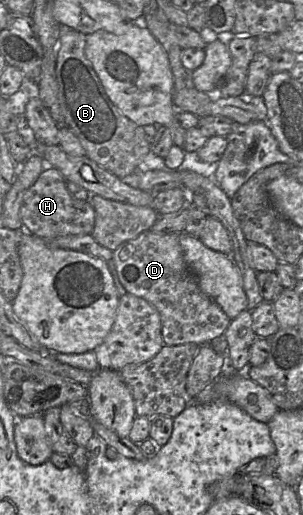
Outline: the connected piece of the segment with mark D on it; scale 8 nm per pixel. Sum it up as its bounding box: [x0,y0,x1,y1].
[112,231,231,346]

